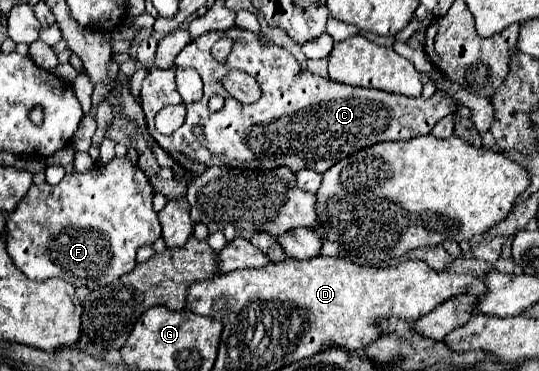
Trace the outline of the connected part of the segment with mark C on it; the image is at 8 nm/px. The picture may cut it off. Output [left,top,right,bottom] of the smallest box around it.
[141,27,459,175]

